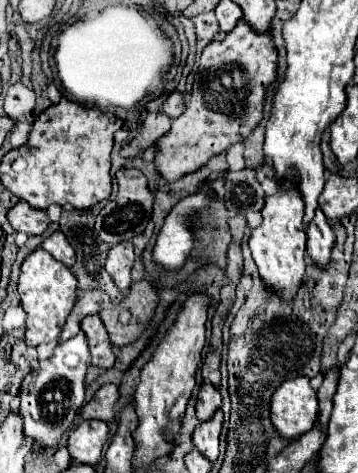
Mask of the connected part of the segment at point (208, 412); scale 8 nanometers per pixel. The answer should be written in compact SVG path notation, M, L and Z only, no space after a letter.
M204 384L200 388L200 394L198 394L198 402L196 402L196 418L200 422L206 422L214 416L214 412L222 406L222 398L220 398L220 392L212 386L212 384Z

